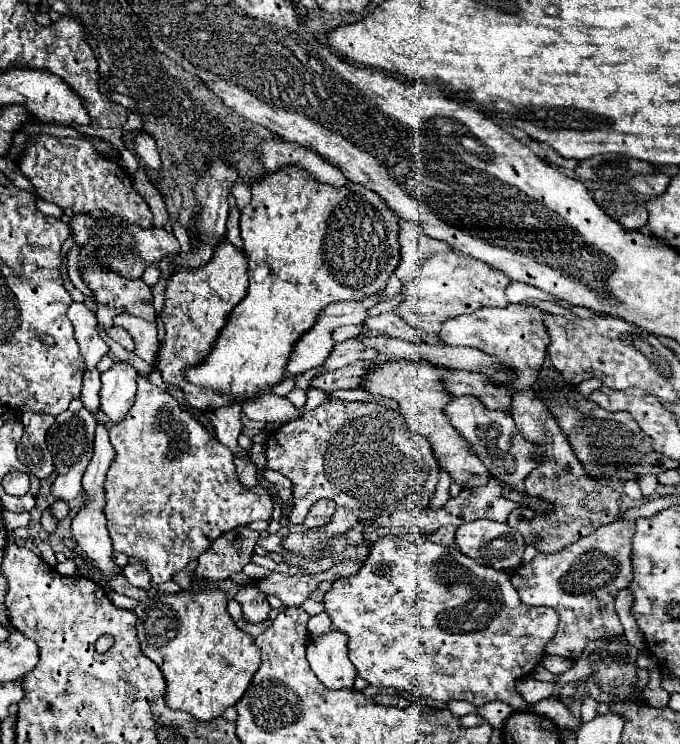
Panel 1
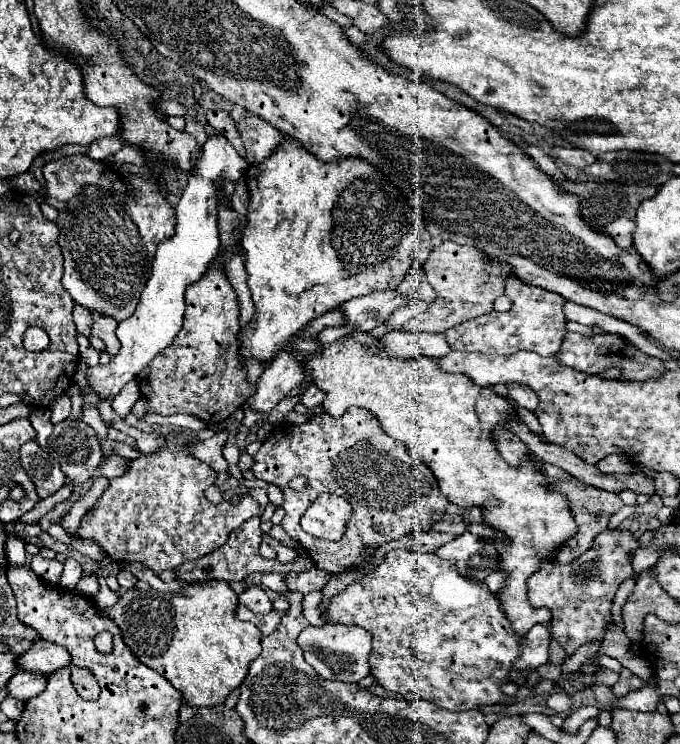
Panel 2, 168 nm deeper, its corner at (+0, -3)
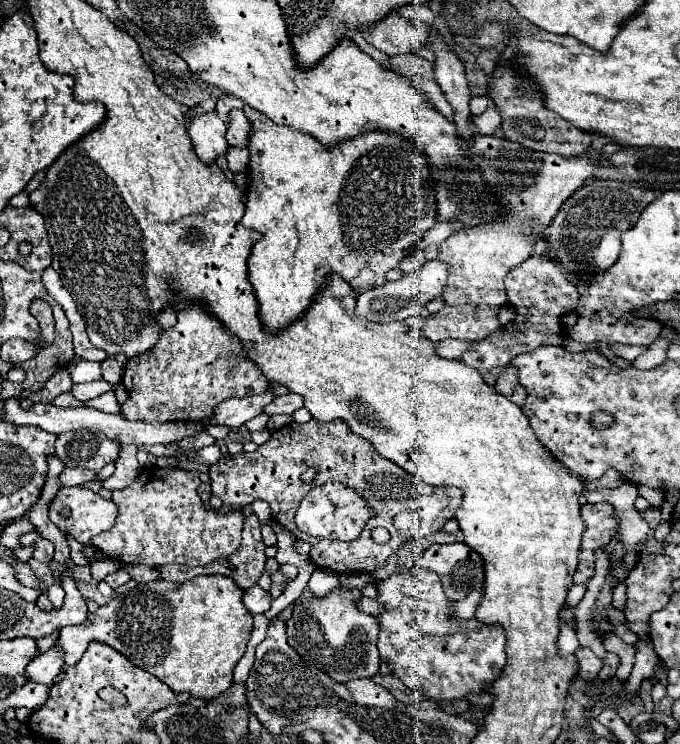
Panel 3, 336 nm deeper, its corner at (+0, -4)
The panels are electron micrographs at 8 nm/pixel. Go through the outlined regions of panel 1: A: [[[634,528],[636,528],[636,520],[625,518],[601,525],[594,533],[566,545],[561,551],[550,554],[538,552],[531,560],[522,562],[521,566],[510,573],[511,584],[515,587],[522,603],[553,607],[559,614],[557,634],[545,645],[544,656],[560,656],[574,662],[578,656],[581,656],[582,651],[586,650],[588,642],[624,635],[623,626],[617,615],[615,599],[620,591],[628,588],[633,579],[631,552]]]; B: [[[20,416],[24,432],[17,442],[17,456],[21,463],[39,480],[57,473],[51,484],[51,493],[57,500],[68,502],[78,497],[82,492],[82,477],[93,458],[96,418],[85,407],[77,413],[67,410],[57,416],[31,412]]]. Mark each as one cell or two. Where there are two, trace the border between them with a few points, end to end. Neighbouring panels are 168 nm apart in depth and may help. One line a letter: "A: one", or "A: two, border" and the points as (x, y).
A: one
B: two, border (55, 416), (45, 435), (45, 443), (52, 459), (54, 471)

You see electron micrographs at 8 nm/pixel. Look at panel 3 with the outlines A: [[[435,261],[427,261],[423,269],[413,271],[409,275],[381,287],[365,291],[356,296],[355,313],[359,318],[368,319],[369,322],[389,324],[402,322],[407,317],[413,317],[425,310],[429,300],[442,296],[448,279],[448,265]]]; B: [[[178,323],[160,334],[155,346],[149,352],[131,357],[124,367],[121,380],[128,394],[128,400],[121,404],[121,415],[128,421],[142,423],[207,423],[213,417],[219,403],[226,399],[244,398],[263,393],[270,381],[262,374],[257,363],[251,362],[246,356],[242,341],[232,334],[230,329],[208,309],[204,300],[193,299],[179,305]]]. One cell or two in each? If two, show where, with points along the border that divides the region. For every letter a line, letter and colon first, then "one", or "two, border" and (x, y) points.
A: one
B: one

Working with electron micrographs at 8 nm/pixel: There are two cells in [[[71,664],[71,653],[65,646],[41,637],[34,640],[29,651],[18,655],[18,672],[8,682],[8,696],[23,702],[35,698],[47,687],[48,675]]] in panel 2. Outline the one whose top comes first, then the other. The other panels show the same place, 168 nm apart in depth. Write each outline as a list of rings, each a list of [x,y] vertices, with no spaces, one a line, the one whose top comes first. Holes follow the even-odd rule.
[[[41,637],[33,641],[29,651],[18,655],[17,658],[18,669],[40,671],[45,675],[54,674],[59,669],[69,668],[71,664],[71,653],[65,646],[42,640]]]
[[[18,669],[8,682],[8,696],[27,702],[45,690],[47,678],[44,672]]]

